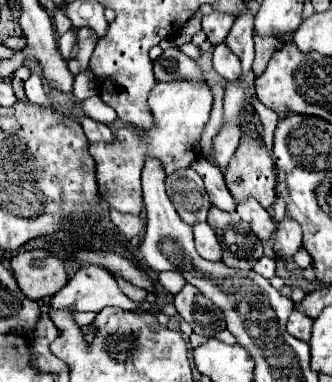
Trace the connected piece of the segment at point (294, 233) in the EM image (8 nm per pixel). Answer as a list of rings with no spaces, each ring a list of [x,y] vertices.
[[[284,217],[284,221],[278,225],[278,229],[274,233],[274,253],[276,253],[276,257],[290,261],[298,253],[300,247],[302,247],[300,227],[290,217]]]

